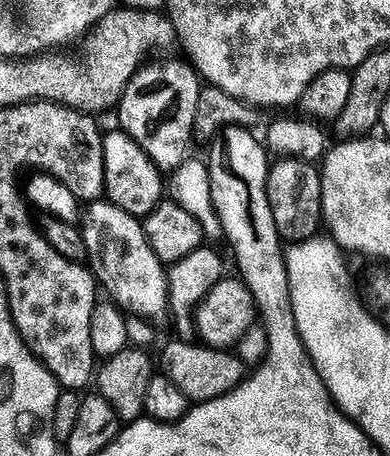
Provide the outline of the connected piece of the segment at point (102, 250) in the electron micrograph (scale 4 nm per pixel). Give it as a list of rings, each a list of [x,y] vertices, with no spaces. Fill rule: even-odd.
[[[106,199],[88,203],[81,216],[83,248],[96,281],[119,308],[150,322],[168,319],[167,273],[143,233],[141,220]],[[91,259],[91,260],[90,260]]]

